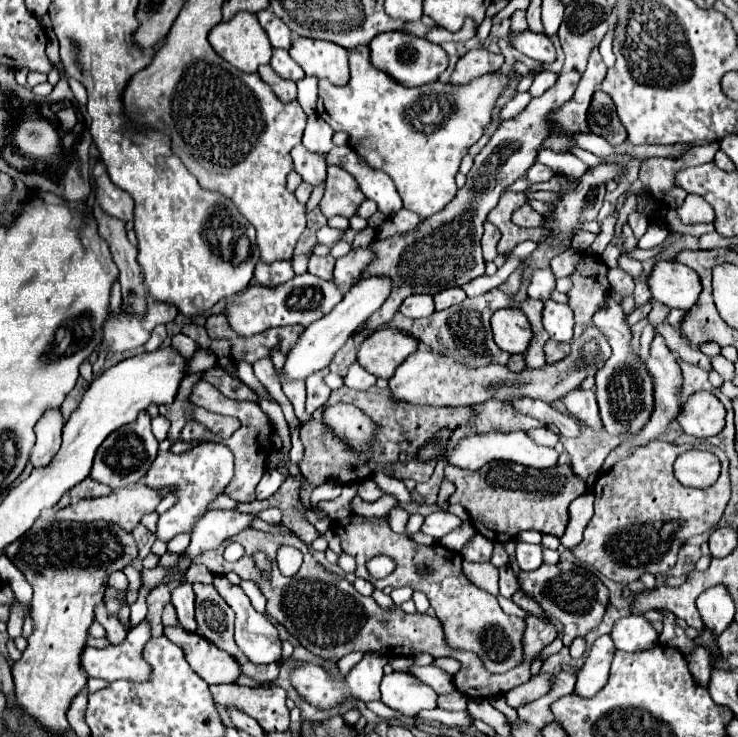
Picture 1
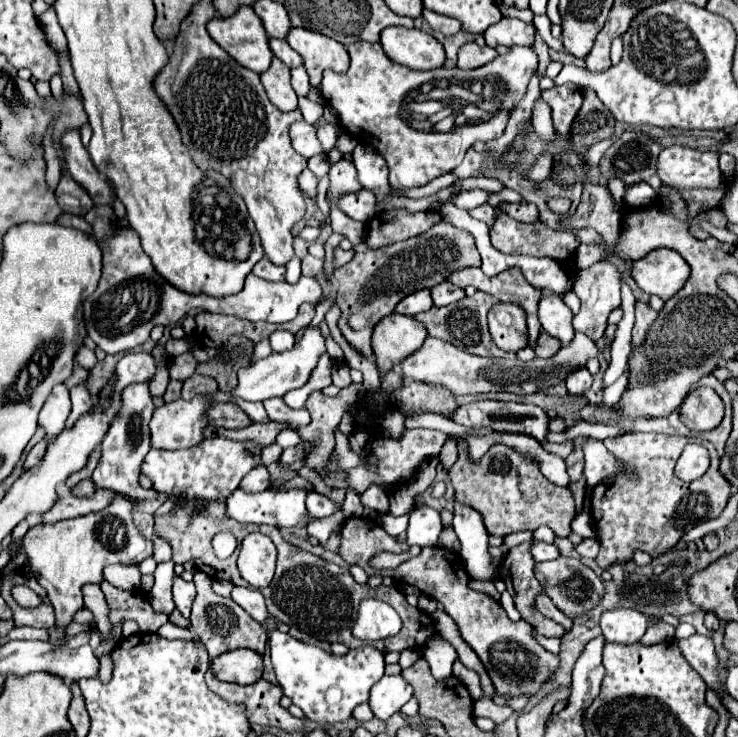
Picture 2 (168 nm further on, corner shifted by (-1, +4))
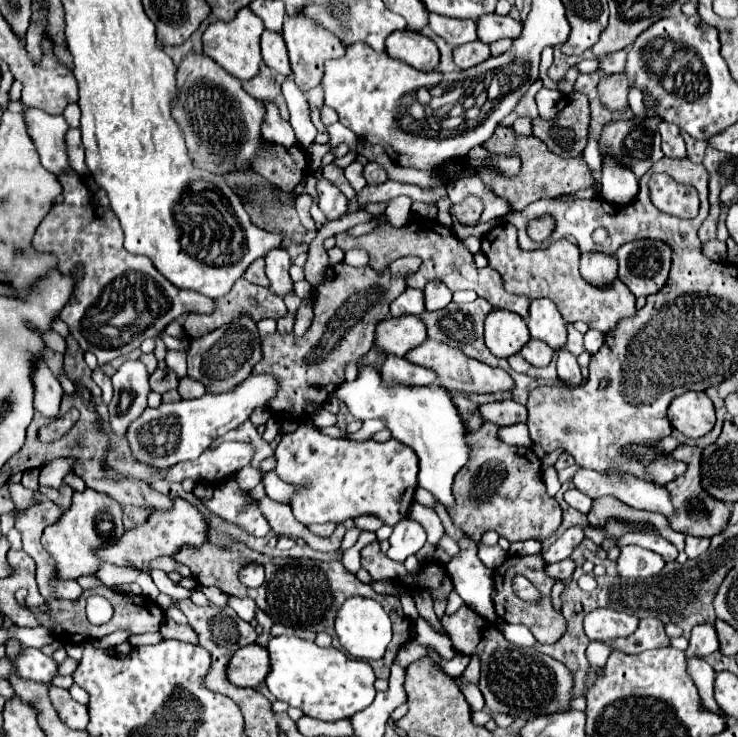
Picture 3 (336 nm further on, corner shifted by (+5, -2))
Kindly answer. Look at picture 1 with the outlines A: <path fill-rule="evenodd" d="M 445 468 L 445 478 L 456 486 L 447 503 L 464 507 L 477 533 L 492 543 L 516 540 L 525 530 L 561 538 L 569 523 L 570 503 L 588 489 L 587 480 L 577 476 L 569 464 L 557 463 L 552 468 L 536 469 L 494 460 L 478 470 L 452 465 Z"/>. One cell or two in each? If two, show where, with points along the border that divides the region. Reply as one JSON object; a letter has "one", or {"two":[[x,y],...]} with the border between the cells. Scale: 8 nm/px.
{"A":"one"}

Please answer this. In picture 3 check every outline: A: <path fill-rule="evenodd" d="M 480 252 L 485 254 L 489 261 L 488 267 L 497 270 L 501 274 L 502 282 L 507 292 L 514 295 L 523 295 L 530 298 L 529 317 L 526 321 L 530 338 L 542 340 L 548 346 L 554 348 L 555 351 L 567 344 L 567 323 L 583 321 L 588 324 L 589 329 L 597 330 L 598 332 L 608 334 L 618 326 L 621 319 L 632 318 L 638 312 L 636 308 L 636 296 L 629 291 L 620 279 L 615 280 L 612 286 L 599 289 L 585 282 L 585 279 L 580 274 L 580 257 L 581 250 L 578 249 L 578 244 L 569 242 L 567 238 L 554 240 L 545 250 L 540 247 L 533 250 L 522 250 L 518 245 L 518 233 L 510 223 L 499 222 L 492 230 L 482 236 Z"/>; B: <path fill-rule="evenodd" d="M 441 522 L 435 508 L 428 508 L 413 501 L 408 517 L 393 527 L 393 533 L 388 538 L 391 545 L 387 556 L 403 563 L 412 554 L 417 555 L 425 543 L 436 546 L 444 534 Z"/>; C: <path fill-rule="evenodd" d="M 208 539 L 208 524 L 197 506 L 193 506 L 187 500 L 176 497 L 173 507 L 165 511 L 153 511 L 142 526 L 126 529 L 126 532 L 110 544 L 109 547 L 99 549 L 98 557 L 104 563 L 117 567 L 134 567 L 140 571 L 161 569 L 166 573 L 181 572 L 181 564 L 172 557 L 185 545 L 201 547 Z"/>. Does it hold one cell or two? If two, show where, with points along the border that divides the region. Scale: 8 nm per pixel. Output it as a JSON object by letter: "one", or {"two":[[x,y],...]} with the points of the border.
{"A":{"two":[[530,301],[538,297],[548,297],[555,304],[566,323]]},"B":{"two":[[408,517],[415,519],[423,526],[428,542]]},"C":{"two":[[171,557],[158,556],[147,567],[149,569]]}}

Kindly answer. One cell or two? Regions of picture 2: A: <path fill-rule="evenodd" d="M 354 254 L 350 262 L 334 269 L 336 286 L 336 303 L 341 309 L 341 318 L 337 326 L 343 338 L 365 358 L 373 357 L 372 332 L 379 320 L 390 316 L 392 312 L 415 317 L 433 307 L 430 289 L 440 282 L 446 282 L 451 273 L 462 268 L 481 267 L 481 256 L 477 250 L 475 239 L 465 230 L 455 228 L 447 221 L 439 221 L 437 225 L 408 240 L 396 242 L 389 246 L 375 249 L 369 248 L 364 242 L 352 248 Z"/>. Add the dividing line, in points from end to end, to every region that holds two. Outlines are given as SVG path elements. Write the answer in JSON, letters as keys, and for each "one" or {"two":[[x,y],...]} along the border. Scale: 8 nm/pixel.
{"A":{"two":[[429,289],[424,287],[408,293],[395,306],[395,310]]}}

